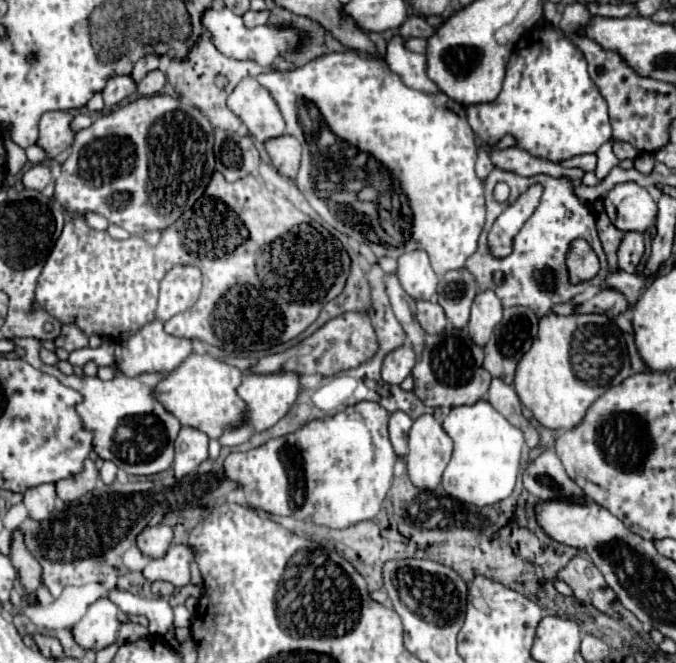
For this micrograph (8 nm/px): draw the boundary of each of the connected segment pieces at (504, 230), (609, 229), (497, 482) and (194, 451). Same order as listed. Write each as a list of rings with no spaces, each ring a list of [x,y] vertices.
[[[534,183],[526,193],[522,193],[492,225],[488,233],[488,245],[492,255],[504,257],[512,249],[512,237],[520,231],[526,219],[536,211],[542,197],[542,187]]]
[[[606,213],[598,215],[596,225],[598,225],[598,235],[600,235],[600,241],[602,241],[604,253],[608,257],[608,267],[614,271],[614,269],[618,269],[618,265],[616,265],[616,247],[620,245],[620,239],[622,239],[624,233],[612,225],[612,221],[608,219]]]
[[[488,401],[452,407],[444,419],[444,431],[454,441],[452,459],[442,475],[444,491],[454,499],[476,507],[486,507],[510,497],[520,471],[520,453],[524,445],[522,431],[512,427]]]
[[[182,427],[180,435],[176,437],[174,449],[176,455],[172,469],[176,479],[182,479],[184,475],[192,473],[204,459],[208,459],[208,435],[192,427]]]

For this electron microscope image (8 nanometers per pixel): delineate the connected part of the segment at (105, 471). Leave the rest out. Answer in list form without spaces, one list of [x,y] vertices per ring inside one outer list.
[[[102,461],[102,467],[100,467],[100,479],[108,485],[112,483],[116,477],[116,465],[112,461]]]

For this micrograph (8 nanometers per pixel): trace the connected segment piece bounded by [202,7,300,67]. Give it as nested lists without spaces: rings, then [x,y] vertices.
[[[228,7],[206,9],[202,13],[202,25],[212,35],[212,43],[220,53],[224,53],[226,57],[232,57],[232,59],[252,59],[264,67],[270,67],[278,53],[282,53],[290,47],[296,47],[296,43],[300,39],[298,31],[294,31],[294,29],[274,29],[270,25],[260,25],[260,27],[248,29],[244,25],[244,19],[236,13],[232,13]]]

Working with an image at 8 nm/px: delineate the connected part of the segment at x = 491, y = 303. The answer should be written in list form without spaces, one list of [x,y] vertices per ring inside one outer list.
[[[482,291],[472,303],[468,333],[478,347],[484,347],[502,319],[502,303],[494,291]]]

